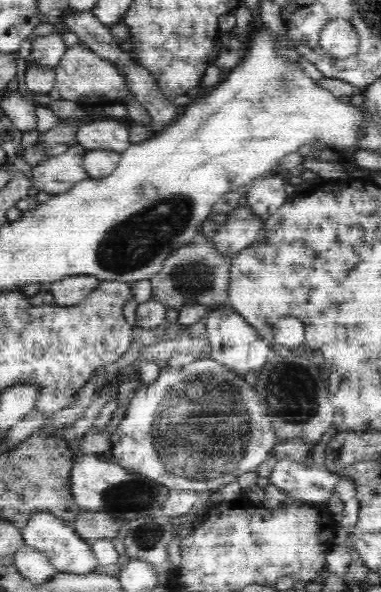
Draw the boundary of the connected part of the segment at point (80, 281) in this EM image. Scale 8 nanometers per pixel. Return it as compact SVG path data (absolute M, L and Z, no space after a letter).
M75 274L50 283L46 289L54 296L55 304L64 307L81 302L99 284L100 280L93 275Z

